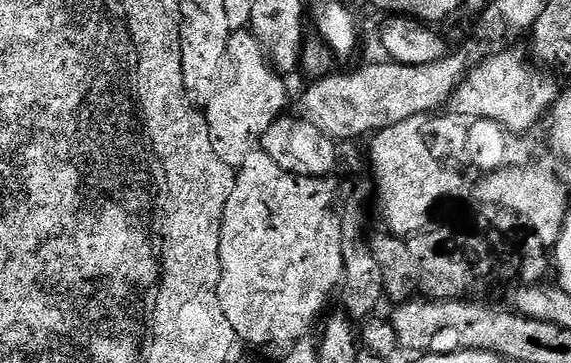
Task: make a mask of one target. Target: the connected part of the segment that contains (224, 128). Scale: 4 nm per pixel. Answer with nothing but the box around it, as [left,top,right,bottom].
[205,31,287,167]

